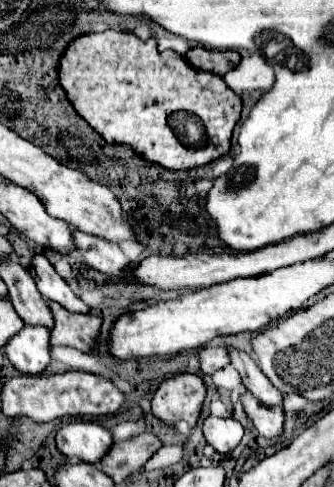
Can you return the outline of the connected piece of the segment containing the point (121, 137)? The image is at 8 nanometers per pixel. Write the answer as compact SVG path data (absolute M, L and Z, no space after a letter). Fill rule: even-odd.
M105 30L97 34L79 36L71 42L59 62L59 84L67 92L67 98L75 106L77 114L85 118L89 126L99 132L107 142L131 146L133 152L137 152L141 158L161 164L163 168L191 170L225 156L231 148L231 134L241 116L241 98L223 82L221 76L233 70L239 64L241 56L235 50L207 50L195 46L187 52L187 60L175 50L159 52L157 42L153 38L145 42L129 32ZM195 120L203 124L203 136L199 132L199 142L197 130L193 126Z

